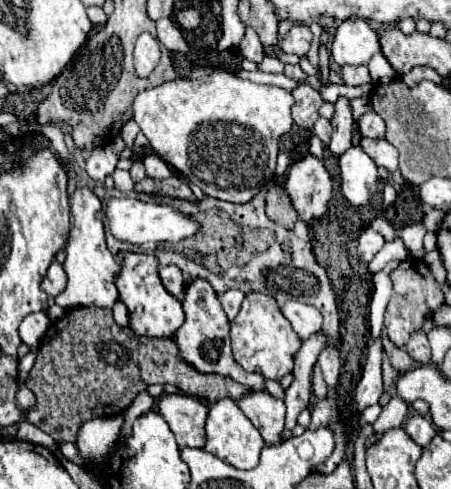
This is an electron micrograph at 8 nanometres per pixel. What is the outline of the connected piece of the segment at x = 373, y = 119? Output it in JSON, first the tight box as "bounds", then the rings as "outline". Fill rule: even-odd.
{"bounds":[358,110,386,138],"outline":[[[372,110],[360,116],[358,126],[360,126],[360,134],[366,136],[366,138],[384,138],[386,124],[384,124],[384,120],[382,120],[376,112],[372,112]]]}

